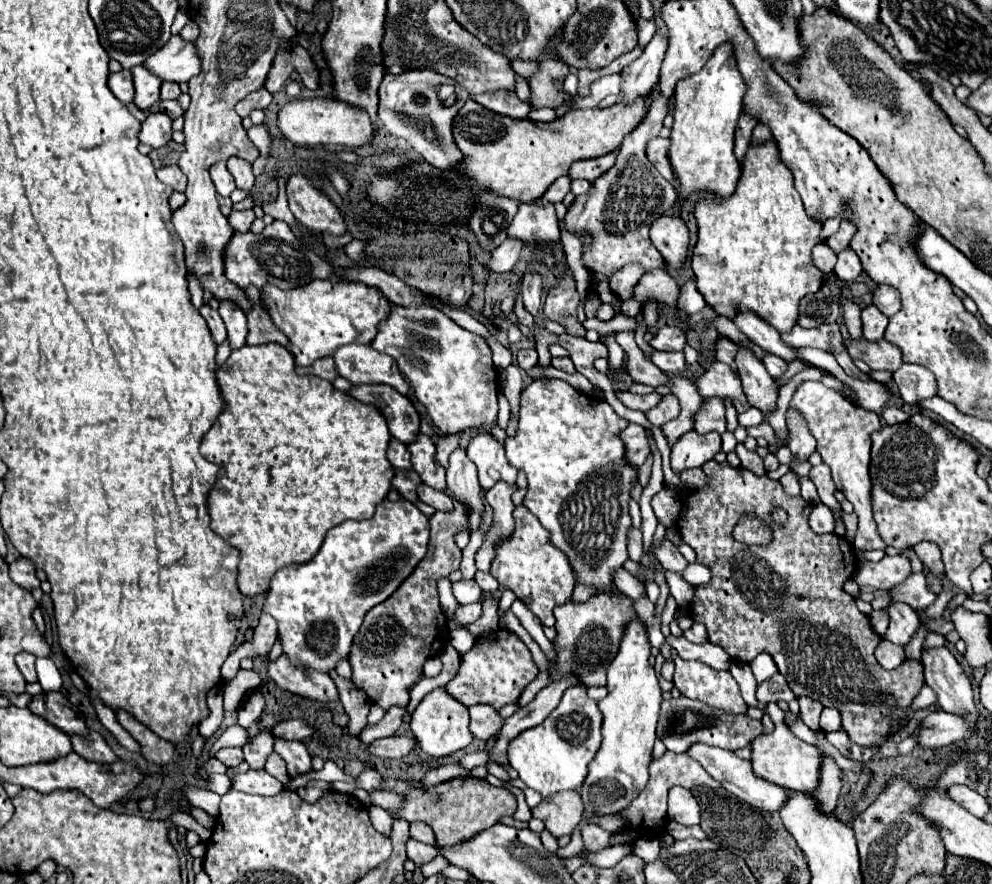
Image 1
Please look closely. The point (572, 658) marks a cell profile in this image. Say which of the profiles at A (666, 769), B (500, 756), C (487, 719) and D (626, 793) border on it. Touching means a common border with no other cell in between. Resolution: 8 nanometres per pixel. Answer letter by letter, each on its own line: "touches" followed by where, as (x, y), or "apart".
A: apart
B: touches (566, 676)
C: apart
D: touches (617, 651)

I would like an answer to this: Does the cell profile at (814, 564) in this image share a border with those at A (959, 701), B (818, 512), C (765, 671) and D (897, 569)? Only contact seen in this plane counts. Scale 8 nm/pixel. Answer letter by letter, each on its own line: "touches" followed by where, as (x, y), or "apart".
A: touches (923, 672)
B: touches (812, 528)
C: touches (771, 658)
D: touches (856, 570)

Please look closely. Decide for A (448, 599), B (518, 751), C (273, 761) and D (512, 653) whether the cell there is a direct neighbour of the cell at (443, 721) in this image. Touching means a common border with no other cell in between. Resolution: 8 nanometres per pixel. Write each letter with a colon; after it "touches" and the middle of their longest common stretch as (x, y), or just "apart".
A: apart
B: apart
C: apart
D: touches (453, 697)

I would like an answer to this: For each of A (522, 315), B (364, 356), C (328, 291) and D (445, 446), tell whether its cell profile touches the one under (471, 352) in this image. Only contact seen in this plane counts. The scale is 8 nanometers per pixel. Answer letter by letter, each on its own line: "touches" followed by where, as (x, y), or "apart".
A: apart
B: touches (392, 359)
C: touches (380, 322)
D: touches (450, 434)

